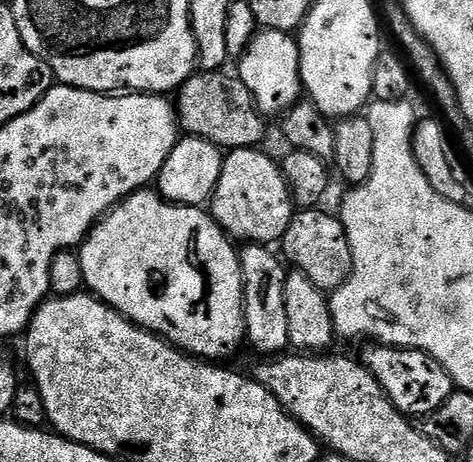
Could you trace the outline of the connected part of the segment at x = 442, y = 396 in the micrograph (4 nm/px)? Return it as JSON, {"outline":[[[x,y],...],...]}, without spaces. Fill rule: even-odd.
{"outline":[[[373,342],[362,354],[362,362],[378,385],[382,385],[387,399],[409,417],[433,415],[452,396],[454,384],[450,373],[434,357],[416,347],[389,347],[386,343]]]}

